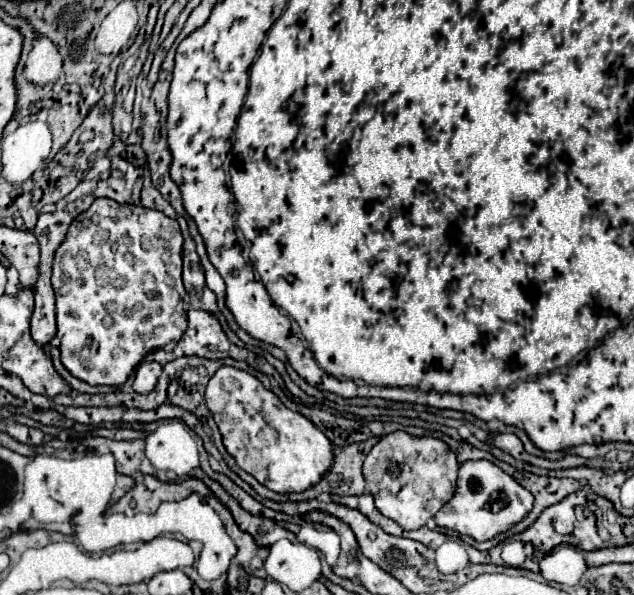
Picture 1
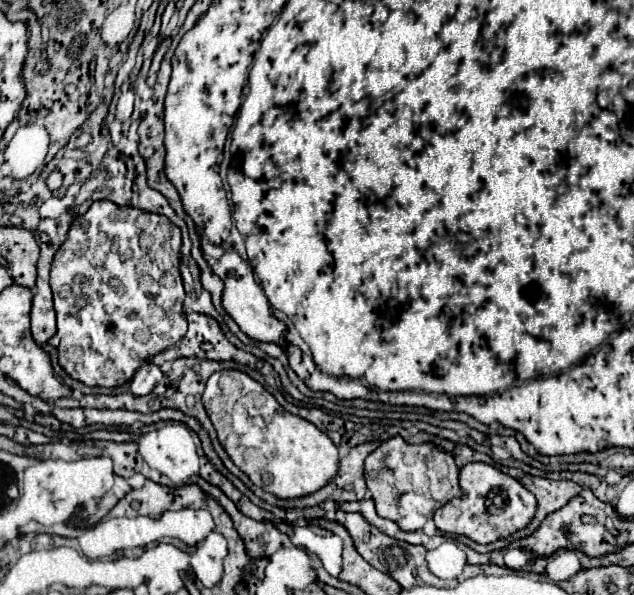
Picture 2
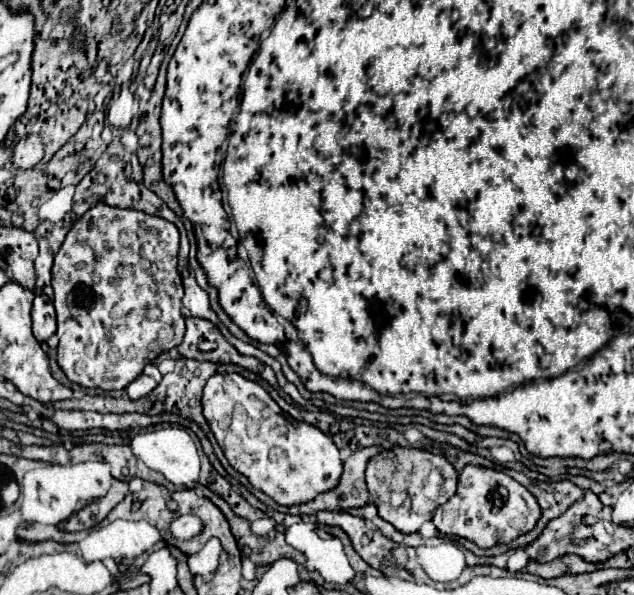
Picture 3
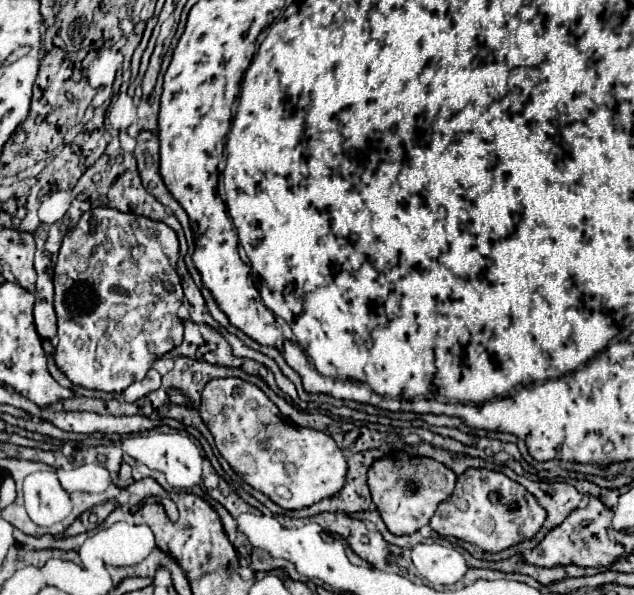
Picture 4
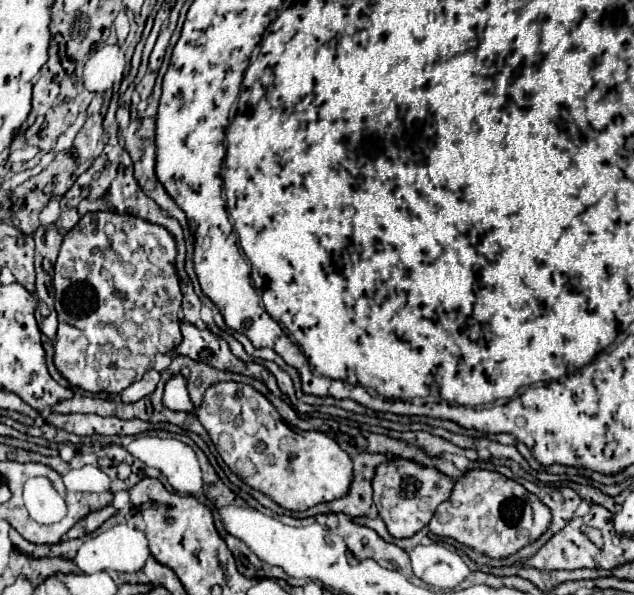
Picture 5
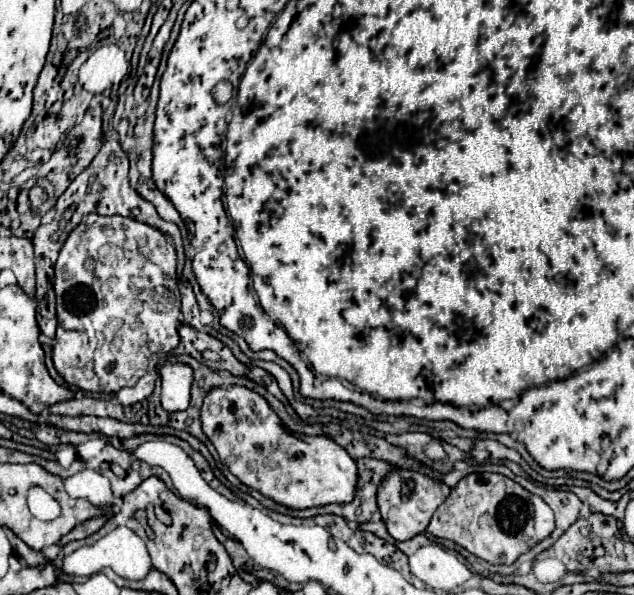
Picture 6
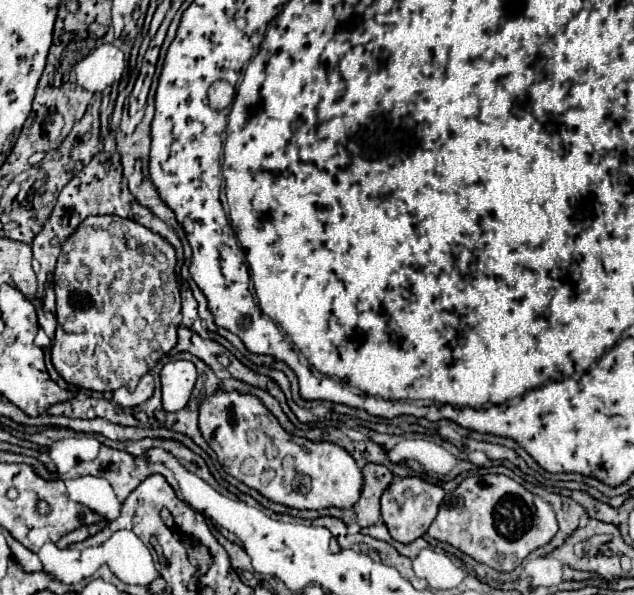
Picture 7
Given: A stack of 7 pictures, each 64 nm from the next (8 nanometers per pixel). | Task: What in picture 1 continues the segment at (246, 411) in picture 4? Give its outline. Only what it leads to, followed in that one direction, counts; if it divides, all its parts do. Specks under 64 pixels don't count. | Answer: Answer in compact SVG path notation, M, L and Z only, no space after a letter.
M224 366L220 368L206 386L206 406L222 434L222 442L228 454L236 460L236 464L252 474L260 484L270 488L272 492L290 494L290 492L304 492L312 484L318 484L324 478L324 472L330 472L334 460L334 446L332 442L302 414L288 410L270 390L262 386L260 380L250 376L244 370Z

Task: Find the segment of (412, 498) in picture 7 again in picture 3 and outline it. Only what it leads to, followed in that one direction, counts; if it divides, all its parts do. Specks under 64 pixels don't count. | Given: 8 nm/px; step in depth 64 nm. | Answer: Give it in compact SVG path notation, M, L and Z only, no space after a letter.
M392 446L368 462L366 484L378 514L398 532L412 534L418 532L424 522L432 520L434 510L440 504L456 494L458 472L444 456L436 456L428 450Z

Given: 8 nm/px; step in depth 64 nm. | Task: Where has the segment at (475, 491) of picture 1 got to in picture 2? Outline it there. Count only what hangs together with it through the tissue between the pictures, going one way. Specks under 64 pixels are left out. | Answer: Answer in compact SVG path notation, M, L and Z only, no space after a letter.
M470 462L464 468L460 468L460 490L462 494L458 498L452 498L450 502L446 502L442 508L434 512L436 528L444 534L462 534L478 544L490 544L490 542L496 542L498 538L508 538L516 530L526 528L532 522L532 516L536 514L536 498L532 496L532 492L528 492L512 476L482 462Z

